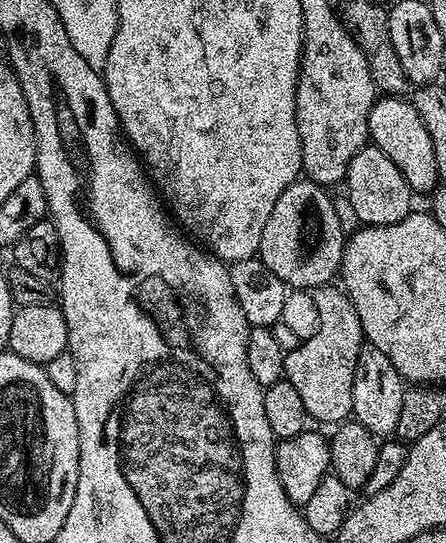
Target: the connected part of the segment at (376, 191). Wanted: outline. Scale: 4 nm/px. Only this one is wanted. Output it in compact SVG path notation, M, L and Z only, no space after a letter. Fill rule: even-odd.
M367 144L351 160L343 179L344 186L354 216L358 223L366 226L390 226L403 220L414 209L415 195L407 180L403 180L403 172L395 168L391 156L379 152L379 148L372 144Z

